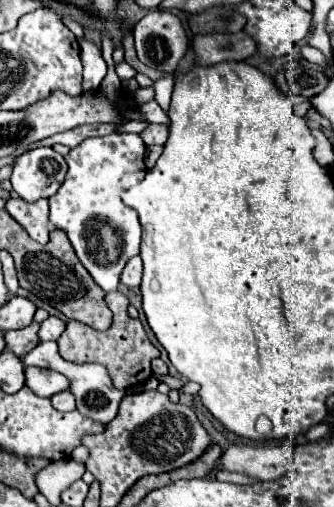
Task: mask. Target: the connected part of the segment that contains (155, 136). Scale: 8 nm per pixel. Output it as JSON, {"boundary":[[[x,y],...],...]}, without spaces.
{"boundary":[[[149,125],[143,133],[141,133],[141,139],[147,147],[151,145],[163,145],[167,141],[167,125]]]}

